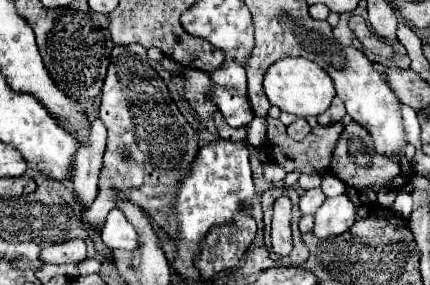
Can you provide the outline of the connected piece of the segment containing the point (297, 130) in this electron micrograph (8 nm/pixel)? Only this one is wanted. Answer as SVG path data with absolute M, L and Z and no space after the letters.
M299 117L295 123L291 123L291 125L287 127L287 135L289 135L291 139L295 139L295 141L305 139L309 131L311 131L311 127L309 127L307 119L303 119L303 117Z

